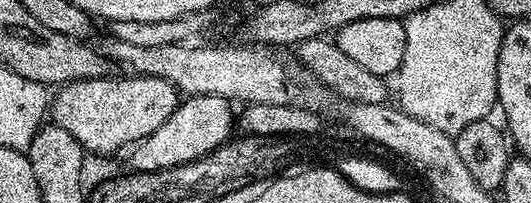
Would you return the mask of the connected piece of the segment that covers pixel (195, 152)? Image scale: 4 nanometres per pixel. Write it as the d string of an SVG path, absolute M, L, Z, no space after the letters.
M191 96L182 99L171 114L171 118L167 118L167 122L163 122L163 126L159 126L159 130L155 130L155 134L151 134L147 139L140 141L132 149L134 151L132 167L139 172L161 172L164 168L189 164L201 156L208 156L210 152L223 146L234 135L235 112L229 108L232 108L230 101L224 100L222 96Z

